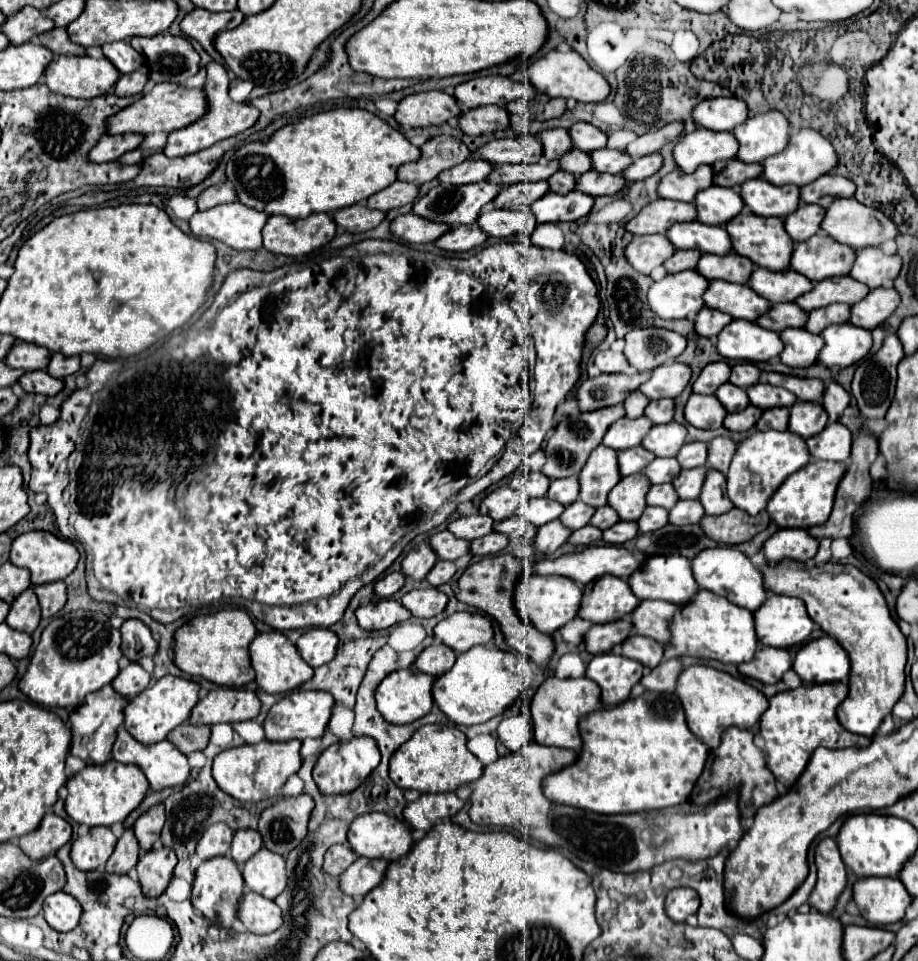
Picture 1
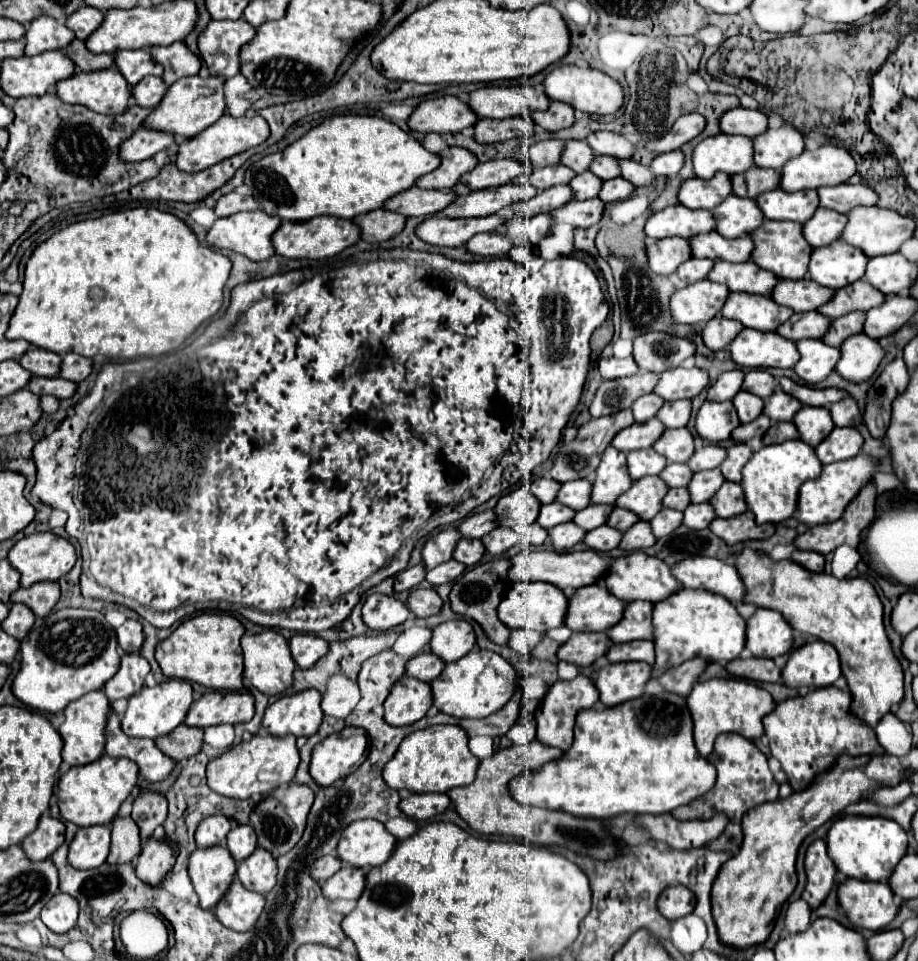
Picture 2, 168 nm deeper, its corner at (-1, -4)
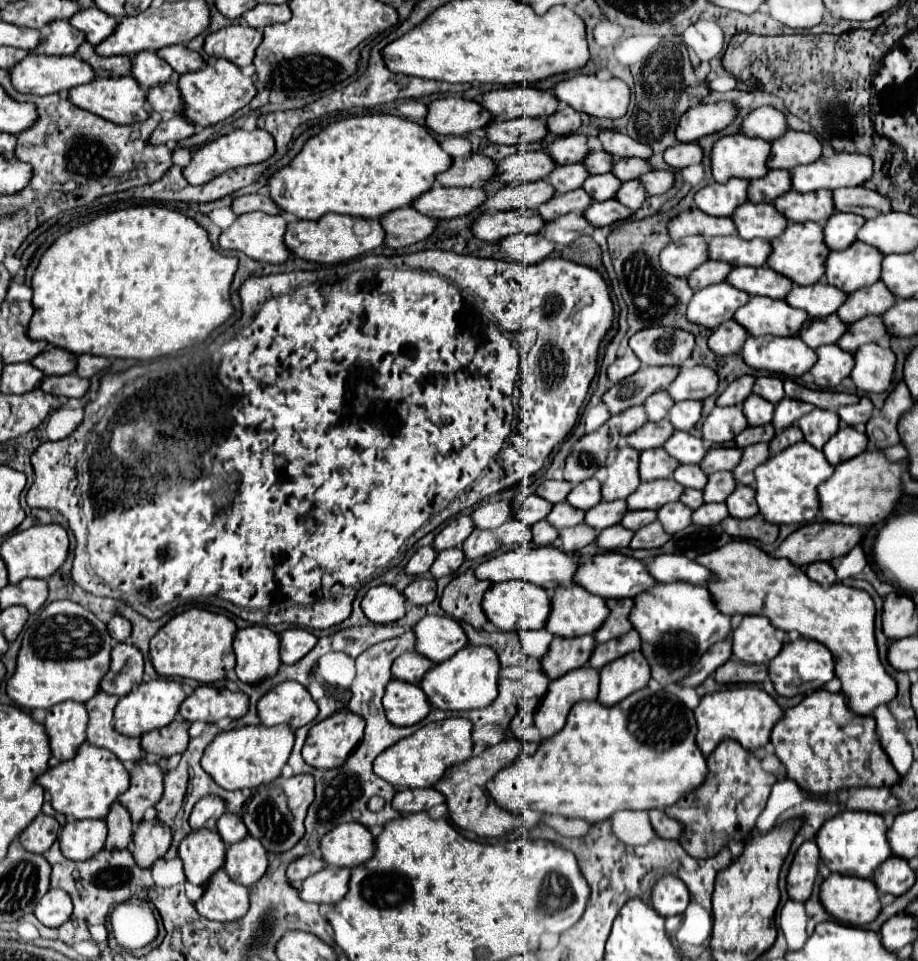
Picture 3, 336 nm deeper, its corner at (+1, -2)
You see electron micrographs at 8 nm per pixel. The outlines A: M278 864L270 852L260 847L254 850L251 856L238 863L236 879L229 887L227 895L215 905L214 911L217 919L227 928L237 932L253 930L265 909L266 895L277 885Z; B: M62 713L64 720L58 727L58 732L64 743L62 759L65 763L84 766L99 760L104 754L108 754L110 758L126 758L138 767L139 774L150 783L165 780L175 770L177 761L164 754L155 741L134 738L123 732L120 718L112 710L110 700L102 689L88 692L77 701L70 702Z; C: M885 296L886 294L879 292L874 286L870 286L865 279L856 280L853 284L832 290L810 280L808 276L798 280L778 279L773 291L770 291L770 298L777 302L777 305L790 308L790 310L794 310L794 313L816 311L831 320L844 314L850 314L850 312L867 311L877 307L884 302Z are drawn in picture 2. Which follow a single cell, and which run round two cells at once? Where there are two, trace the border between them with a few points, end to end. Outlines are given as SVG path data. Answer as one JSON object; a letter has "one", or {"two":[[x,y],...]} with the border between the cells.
{"A":{"two":[[236,879],[247,889],[265,895]]},"B":{"two":[[112,710],[104,726],[104,753]]},"C":{"two":[[834,290],[833,295],[816,310]]}}

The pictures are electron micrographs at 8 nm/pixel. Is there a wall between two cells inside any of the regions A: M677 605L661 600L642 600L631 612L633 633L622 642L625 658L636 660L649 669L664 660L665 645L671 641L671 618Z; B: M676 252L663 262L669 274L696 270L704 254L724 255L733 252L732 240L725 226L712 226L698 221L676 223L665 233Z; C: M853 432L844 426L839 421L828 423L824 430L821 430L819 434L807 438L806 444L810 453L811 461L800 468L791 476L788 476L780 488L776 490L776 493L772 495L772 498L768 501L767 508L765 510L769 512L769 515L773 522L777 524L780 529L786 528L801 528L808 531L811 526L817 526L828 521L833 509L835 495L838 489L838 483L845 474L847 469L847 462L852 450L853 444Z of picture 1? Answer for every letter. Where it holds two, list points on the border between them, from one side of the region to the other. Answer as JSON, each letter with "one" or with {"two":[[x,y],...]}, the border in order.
{"A":{"two":[[634,633],[651,637],[664,645]]},"B":{"two":[[676,249],[694,248],[701,253]]},"C":{"two":[[811,459],[844,461],[846,463]]}}

